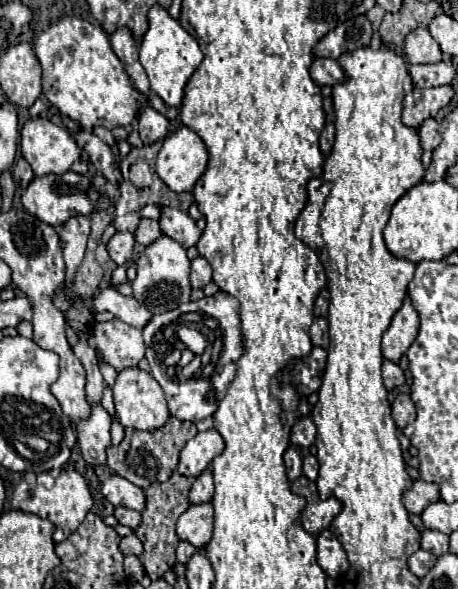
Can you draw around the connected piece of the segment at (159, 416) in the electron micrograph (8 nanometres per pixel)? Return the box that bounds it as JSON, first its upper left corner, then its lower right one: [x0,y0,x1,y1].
[113,369,169,431]

